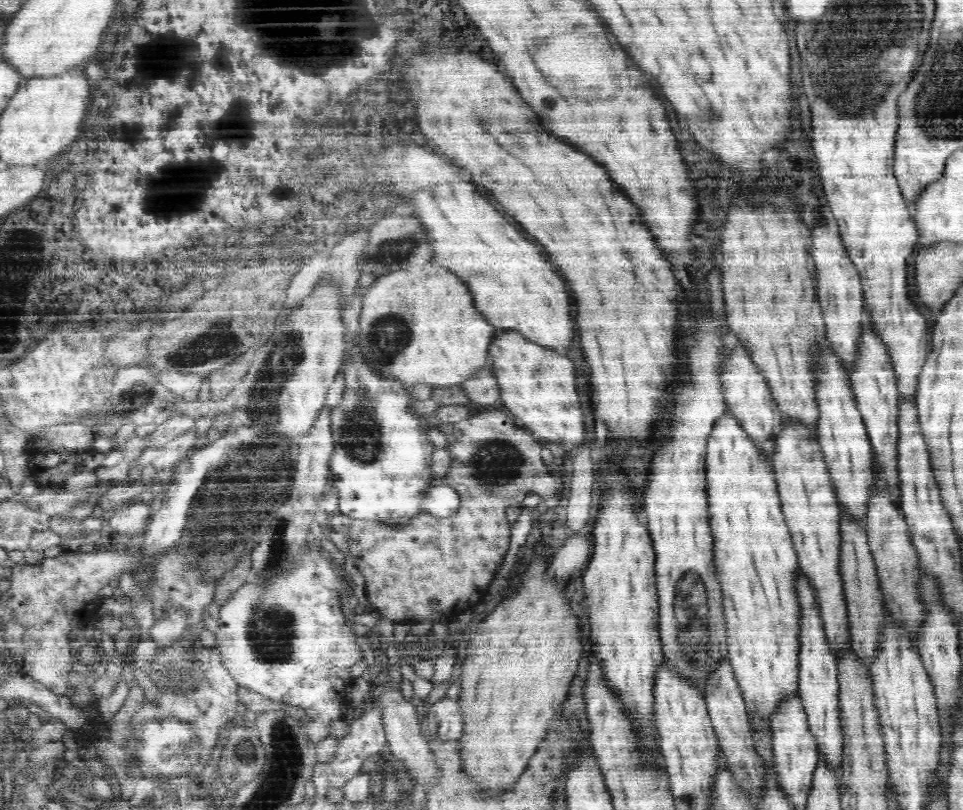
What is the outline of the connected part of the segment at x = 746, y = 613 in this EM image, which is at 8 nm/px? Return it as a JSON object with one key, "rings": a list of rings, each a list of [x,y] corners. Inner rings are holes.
{"rings":[[[724,414],[719,420],[715,422],[710,436],[707,438],[707,452],[706,452],[706,494],[708,503],[708,513],[710,527],[714,536],[713,555],[715,556],[715,568],[718,574],[718,581],[723,592],[723,607],[725,608],[725,617],[727,622],[727,660],[730,665],[730,671],[734,673],[734,679],[742,691],[742,698],[744,699],[744,706],[746,714],[748,715],[748,722],[753,731],[758,731],[758,736],[763,738],[772,738],[773,720],[776,714],[780,712],[781,708],[786,703],[799,696],[799,672],[801,671],[801,622],[804,616],[804,608],[801,607],[800,587],[798,587],[798,580],[800,580],[799,564],[796,554],[793,550],[791,537],[781,510],[781,500],[779,499],[779,492],[777,491],[777,484],[775,483],[775,475],[771,474],[770,467],[766,466],[763,462],[762,455],[758,451],[754,452],[754,446],[750,443],[750,439],[746,438],[746,433],[734,422],[734,419],[728,414]]]}

